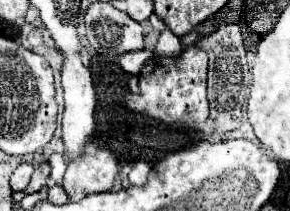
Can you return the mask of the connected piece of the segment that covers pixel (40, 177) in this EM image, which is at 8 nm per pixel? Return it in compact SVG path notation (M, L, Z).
M43 162L39 168L35 168L35 172L33 172L33 176L31 176L31 182L29 182L29 186L25 188L25 194L33 194L33 192L41 190L41 186L47 184L49 170L51 170L51 168L49 168L47 162Z

